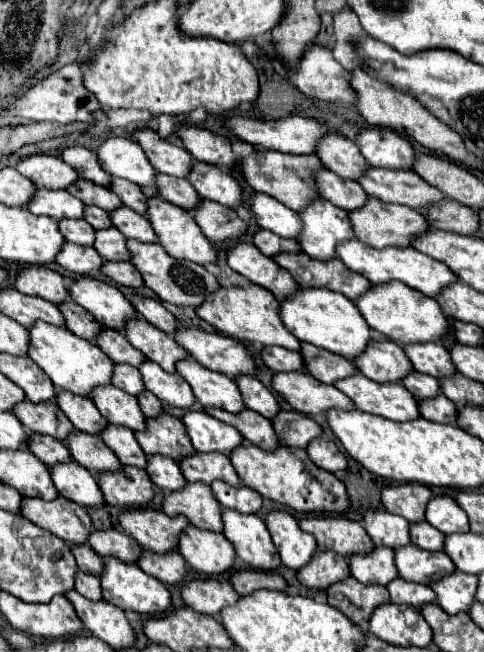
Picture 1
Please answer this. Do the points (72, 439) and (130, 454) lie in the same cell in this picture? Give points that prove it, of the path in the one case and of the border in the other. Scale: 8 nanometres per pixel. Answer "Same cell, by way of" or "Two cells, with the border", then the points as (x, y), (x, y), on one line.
Two cells, with the border (99, 435), (101, 440), (108, 446), (108, 449), (115, 453), (115, 456), (122, 465)

